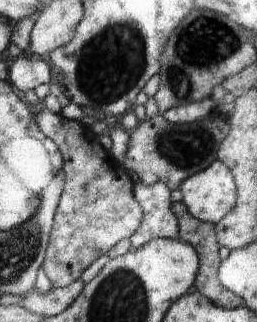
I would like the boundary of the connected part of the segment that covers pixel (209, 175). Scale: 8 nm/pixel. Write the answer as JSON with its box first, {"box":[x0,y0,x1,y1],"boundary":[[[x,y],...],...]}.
{"box":[179,158,237,225],"boundary":[[[218,158],[210,164],[208,168],[205,168],[203,171],[197,172],[196,174],[189,176],[186,180],[183,180],[179,189],[183,196],[181,202],[185,204],[188,212],[194,216],[194,218],[197,218],[202,222],[212,223],[214,225],[219,223],[236,204],[237,188],[232,171],[223,162],[220,162],[220,159]]]}

